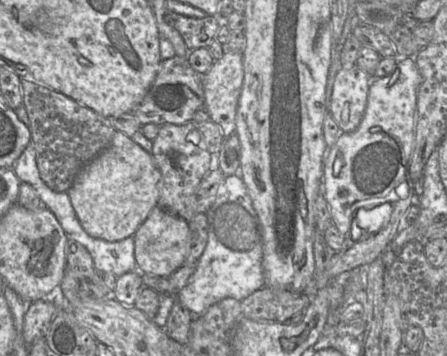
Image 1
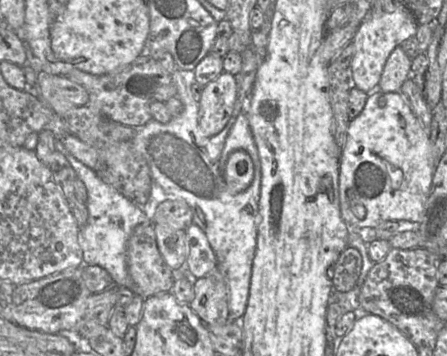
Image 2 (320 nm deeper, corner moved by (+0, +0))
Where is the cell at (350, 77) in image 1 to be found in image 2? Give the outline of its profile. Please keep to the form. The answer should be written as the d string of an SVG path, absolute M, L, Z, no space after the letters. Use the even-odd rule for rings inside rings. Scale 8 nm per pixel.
M405 3L391 13L370 12L363 20L353 38L355 53L351 64L350 77L353 87L368 94L377 90L384 66L392 51L403 42L415 37L419 23Z

